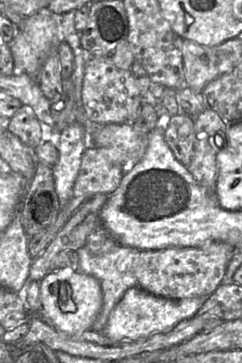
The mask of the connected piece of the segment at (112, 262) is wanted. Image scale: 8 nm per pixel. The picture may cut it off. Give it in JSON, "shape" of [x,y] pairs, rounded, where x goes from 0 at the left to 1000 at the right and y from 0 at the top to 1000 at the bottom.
{"shape":[[[488,675],[471,689],[446,697],[393,702],[343,678],[318,686],[314,694],[326,711],[326,744],[347,755],[397,766],[417,785],[426,837],[405,871],[376,898],[376,909],[426,917],[455,862],[504,824],[517,804],[545,791],[570,788],[570,771],[562,766],[554,741],[579,689],[550,680]]]}

